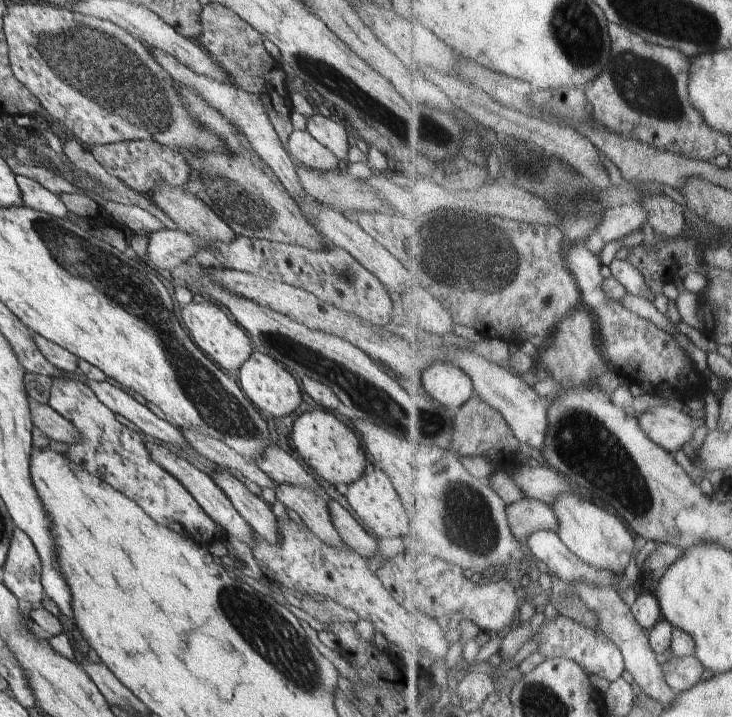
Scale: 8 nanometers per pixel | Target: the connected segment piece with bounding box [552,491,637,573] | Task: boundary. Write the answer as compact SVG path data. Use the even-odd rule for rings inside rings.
M564 491L552 506L561 520L560 536L578 556L596 566L613 568L616 572L624 573L628 570L637 548L636 536L620 514L593 504L572 491Z

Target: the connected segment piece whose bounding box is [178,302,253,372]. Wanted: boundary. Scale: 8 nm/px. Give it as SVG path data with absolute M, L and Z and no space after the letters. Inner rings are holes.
M216 302L182 306L178 308L178 315L182 317L182 325L200 350L224 370L236 372L252 356L252 344L246 331L238 323L230 322L226 312Z

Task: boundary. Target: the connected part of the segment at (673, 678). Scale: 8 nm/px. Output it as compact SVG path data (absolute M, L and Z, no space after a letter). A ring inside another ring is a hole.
M673 656L664 663L666 678L670 686L680 692L689 691L704 680L707 666L697 657Z

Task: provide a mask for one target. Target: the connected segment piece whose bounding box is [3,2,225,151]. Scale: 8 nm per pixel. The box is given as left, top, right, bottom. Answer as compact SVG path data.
M28 2L10 5L3 18L14 76L39 101L44 119L60 120L84 144L109 145L138 139L154 139L164 146L191 151L221 151L221 140L200 125L179 100L176 82L150 54L149 48L110 21L57 7Z

